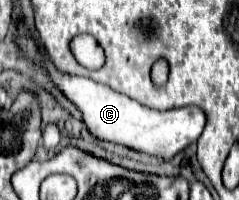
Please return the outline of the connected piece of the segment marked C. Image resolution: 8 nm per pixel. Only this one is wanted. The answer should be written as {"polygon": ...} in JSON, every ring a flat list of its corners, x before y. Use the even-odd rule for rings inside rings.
{"polygon":[[18,23,18,35,20,35,20,47,24,49,24,53,34,59,34,61,42,61,42,65,48,69,52,81,62,89,62,93,74,101,78,105,78,109,84,115,84,123,86,127,100,139,112,141,112,143,122,143,126,147,156,155,160,159,172,159,178,151,182,151,184,147,188,147,190,143,194,143,204,125,206,125,206,113,200,107,180,107,180,109,170,109,170,111,156,111,150,107,140,105,138,101,112,91,108,85,96,83,88,77,72,77,72,75,60,75,52,63,48,61,46,53,40,53,34,45,34,41,30,39,30,33,26,29,26,25]]}

